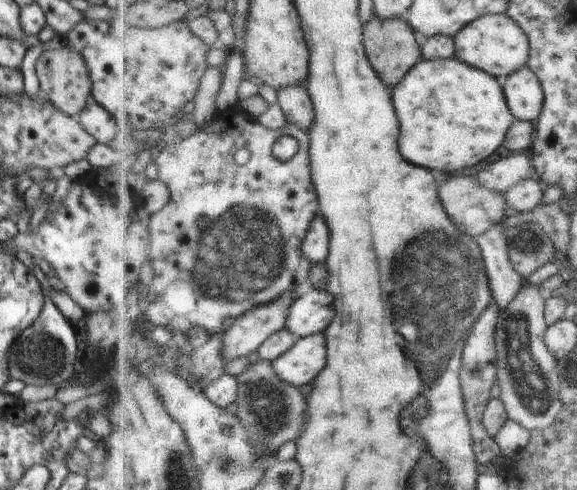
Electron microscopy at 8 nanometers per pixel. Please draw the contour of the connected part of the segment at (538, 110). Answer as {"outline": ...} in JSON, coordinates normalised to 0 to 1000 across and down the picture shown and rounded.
{"outline":[[[910,135],[872,163],[884,220],[896,245],[931,251],[946,212],[945,178],[938,159]]]}

